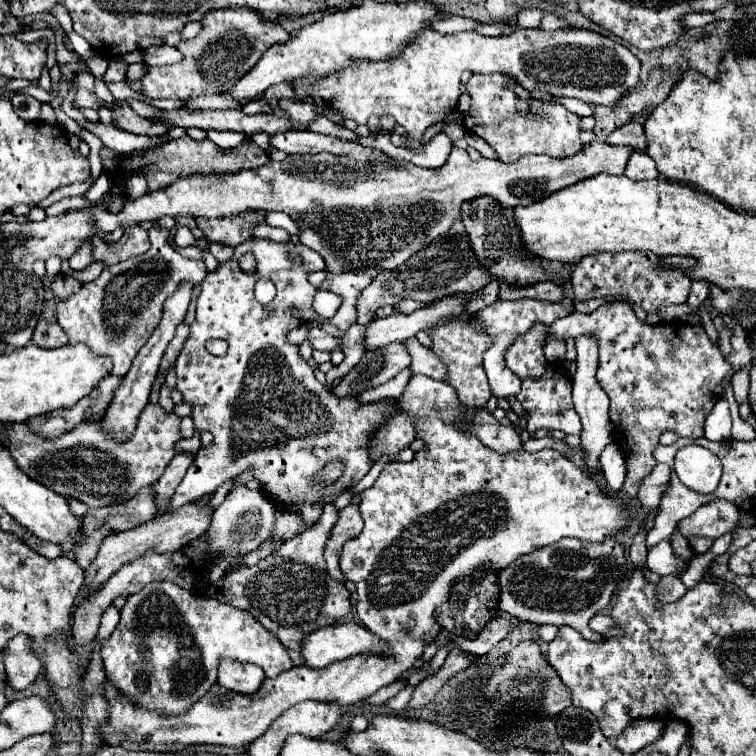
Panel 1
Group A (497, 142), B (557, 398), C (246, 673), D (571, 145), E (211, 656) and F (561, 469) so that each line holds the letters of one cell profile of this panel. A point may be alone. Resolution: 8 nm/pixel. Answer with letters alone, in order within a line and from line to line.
A D
B
C
E
F

